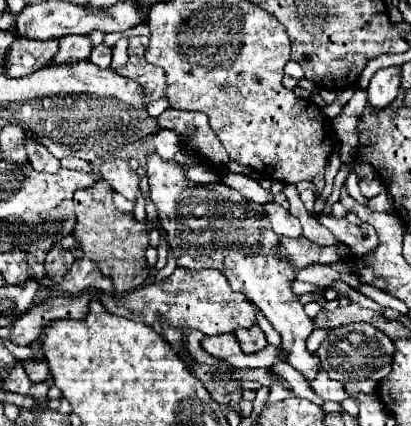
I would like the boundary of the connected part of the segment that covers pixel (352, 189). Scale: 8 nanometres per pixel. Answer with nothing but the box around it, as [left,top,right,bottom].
[345,173,367,205]

